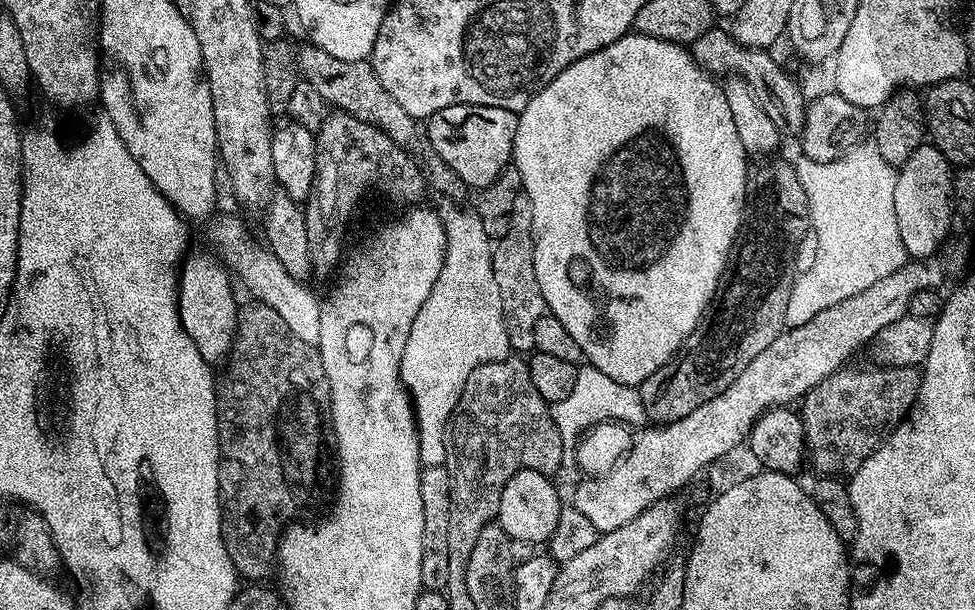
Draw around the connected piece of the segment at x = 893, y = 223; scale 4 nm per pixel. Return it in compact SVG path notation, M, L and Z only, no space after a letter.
M861 142L836 161L825 164L797 163L796 173L802 182L802 190L806 190L810 228L814 236L816 232L816 257L808 272L801 276L799 273L792 281L790 302L784 315L788 328L802 326L810 322L814 314L826 310L826 306L834 306L842 302L842 298L850 298L850 294L858 294L866 290L866 286L874 286L874 282L886 278L886 274L894 274L894 270L901 268L909 259L898 234L898 218L894 218L897 169L889 165L871 143Z

